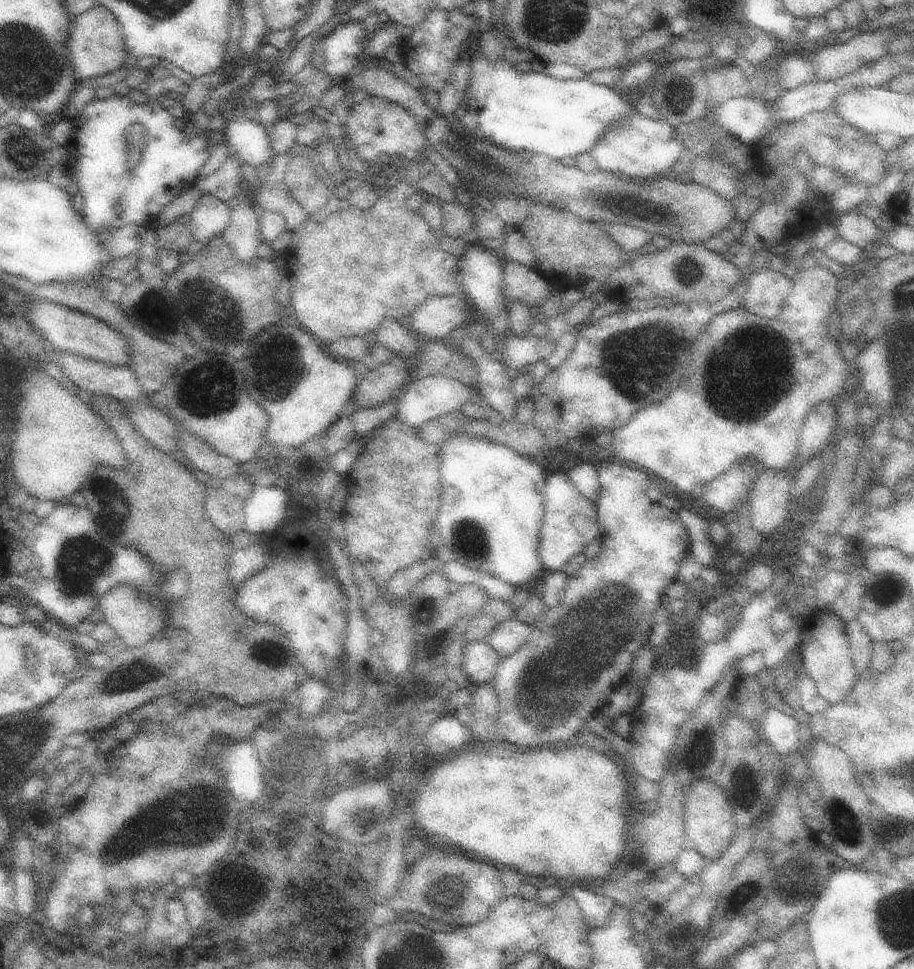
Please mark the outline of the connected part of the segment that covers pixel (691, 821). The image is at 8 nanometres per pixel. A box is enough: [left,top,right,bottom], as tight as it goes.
[685,778,737,860]

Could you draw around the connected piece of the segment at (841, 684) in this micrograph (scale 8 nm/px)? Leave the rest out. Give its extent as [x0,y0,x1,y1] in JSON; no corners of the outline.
[799,608,857,704]

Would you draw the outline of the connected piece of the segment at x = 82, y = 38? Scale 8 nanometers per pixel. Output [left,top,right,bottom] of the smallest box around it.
[67,6,127,86]

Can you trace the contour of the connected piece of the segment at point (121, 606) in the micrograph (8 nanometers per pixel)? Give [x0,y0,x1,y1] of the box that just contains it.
[99,586,169,648]

